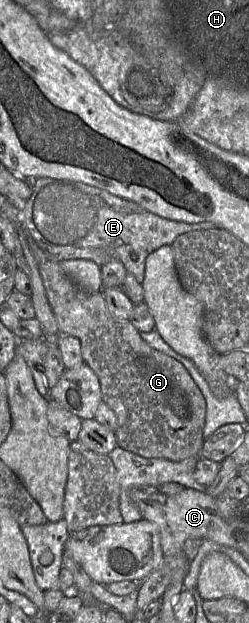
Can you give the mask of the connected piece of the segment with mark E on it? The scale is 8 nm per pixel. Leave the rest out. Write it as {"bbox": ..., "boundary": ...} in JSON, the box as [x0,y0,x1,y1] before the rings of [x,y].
{"bbox":[16,177,219,284],"boundary":[[[38,177],[32,188],[31,197],[23,204],[16,205],[20,207],[22,223],[47,258],[54,261],[87,259],[100,267],[111,260],[119,260],[127,273],[132,274],[140,284],[145,276],[145,260],[150,253],[161,246],[171,246],[179,235],[186,232],[219,228],[212,222],[186,223],[169,220],[131,201],[81,182]]]}

